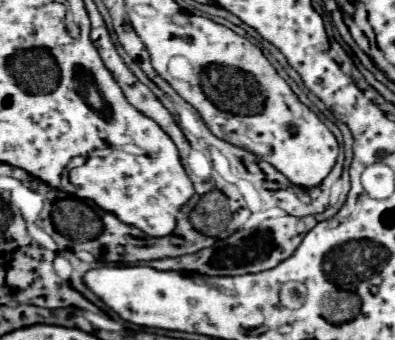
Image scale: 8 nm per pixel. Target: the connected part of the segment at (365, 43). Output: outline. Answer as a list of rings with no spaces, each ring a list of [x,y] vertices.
[[[348,16],[346,18],[346,26],[350,28],[350,34],[352,34],[352,38],[354,38],[354,42],[366,52],[366,54],[372,54],[372,50],[370,50],[370,40],[364,36],[364,32],[354,24],[354,20]]]

